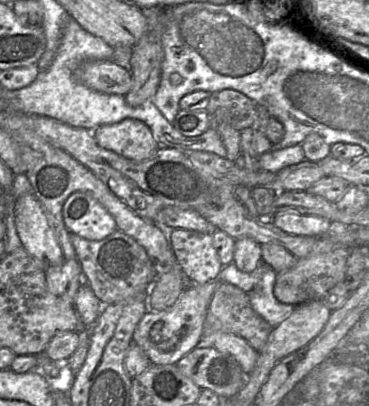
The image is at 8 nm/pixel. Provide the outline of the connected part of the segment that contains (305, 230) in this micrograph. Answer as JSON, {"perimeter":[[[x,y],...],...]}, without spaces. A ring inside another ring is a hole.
{"perimeter":[[[293,209],[276,211],[271,222],[282,231],[296,235],[319,237],[325,234],[331,223],[328,219],[314,215],[302,215]]]}

